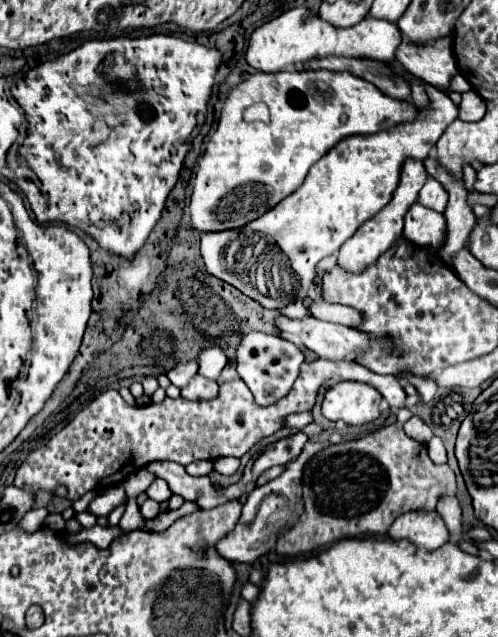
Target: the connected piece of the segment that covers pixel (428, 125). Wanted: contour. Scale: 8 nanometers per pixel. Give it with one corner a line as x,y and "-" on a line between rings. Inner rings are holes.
429,86
427,96
429,106
419,110
415,120
377,134
343,138
311,166
305,182
285,198
285,202
279,202
269,210
269,214
263,214
249,222
249,226
237,230
217,234
205,232
201,244
205,272
231,284
263,308
281,310
295,298
305,298
305,292
315,278
317,262
335,254
365,220
375,216
391,200
399,184
403,162
407,158
425,160
437,144
437,138
445,132
445,126
457,118
459,110
447,94
-
277,254
285,258
285,266
289,266
293,274
269,274
269,262
277,262
-
295,278
299,286
295,286

